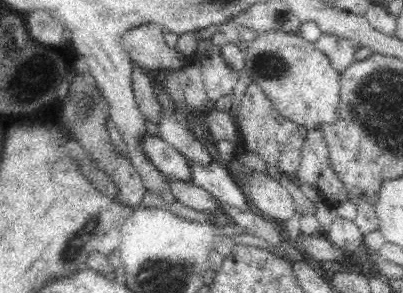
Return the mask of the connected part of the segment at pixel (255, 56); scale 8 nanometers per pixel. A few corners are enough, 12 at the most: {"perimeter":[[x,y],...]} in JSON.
{"perimeter":[[259,32],[244,72],[280,116],[319,129],[340,73],[297,32]]}

